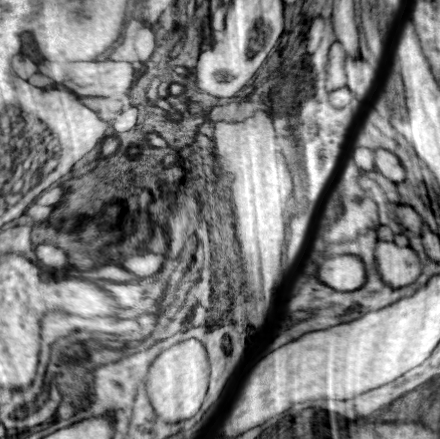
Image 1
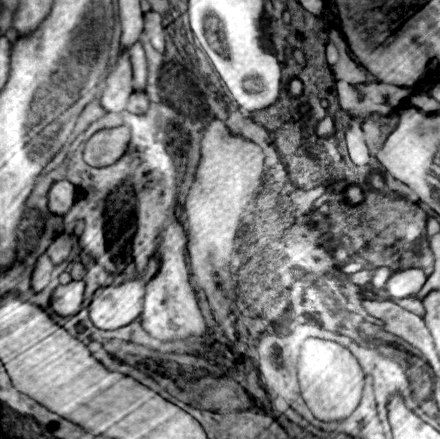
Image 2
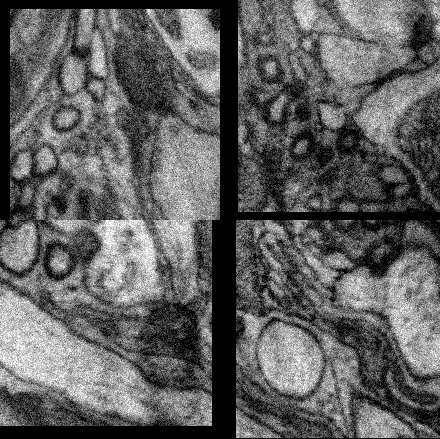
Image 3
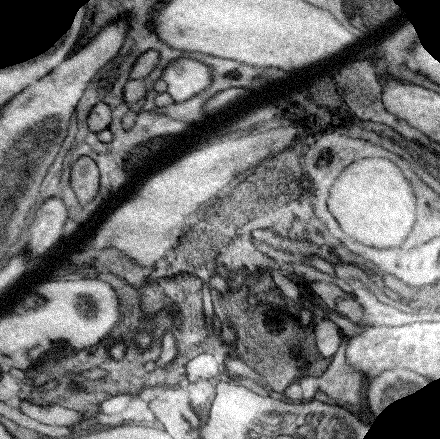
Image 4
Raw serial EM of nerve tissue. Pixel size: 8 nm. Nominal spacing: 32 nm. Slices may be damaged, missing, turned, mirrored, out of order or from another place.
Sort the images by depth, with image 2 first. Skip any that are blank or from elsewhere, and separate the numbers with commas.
2, 4, 1, 3

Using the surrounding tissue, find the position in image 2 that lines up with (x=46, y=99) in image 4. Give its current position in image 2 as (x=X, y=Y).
(x=10, y=156)

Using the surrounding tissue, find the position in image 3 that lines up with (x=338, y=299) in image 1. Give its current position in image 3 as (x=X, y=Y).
(x=56, y=288)

